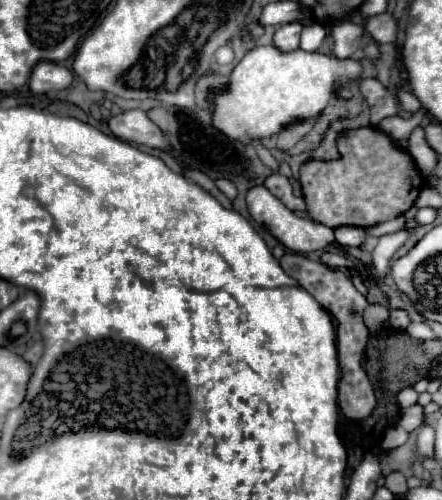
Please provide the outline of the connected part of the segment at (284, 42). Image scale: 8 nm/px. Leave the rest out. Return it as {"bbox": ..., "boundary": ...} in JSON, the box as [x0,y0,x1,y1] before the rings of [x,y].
{"bbox":[274,22,302,52],"boundary":[[[290,22],[290,24],[280,26],[274,34],[274,46],[280,52],[296,50],[298,44],[300,44],[300,30],[302,30],[302,26],[298,22]]]}

